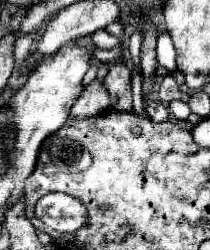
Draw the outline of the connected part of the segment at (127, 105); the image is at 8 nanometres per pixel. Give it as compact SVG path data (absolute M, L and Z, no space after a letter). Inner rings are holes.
M118 65L112 67L108 71L108 75L104 77L104 89L108 91L108 95L112 99L116 99L108 109L100 111L108 113L108 111L120 111L120 113L134 113L134 105L132 105L132 83L130 83L130 69L126 65Z

